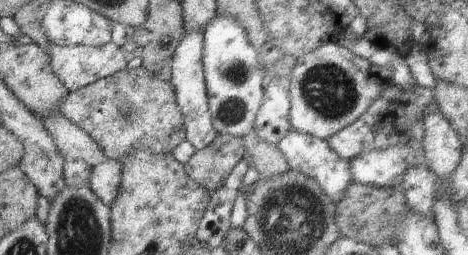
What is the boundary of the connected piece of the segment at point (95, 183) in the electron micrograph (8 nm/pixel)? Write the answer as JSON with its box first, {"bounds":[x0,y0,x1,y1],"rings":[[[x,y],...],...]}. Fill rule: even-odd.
{"bounds":[88,159,121,204],"rings":[[[107,159],[92,166],[88,185],[99,200],[103,200],[105,204],[113,204],[121,186],[121,162]]]}

